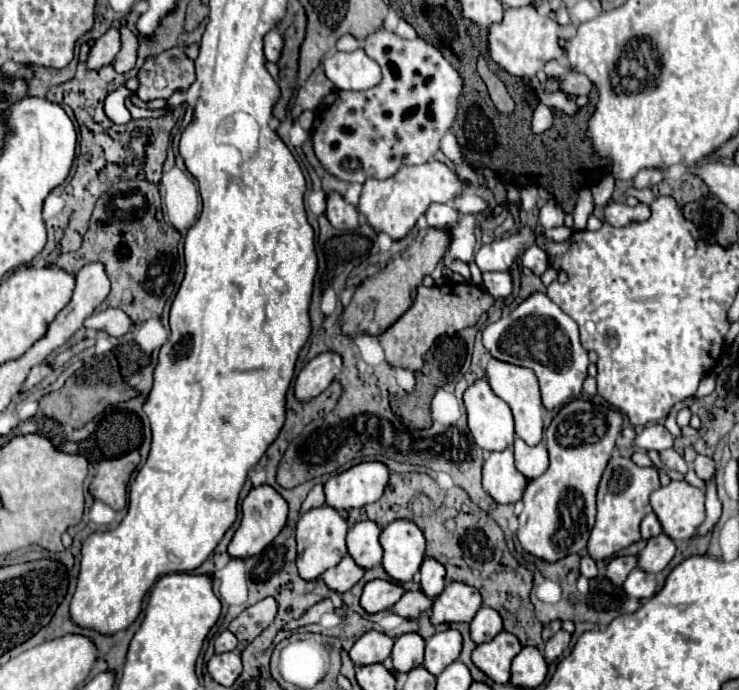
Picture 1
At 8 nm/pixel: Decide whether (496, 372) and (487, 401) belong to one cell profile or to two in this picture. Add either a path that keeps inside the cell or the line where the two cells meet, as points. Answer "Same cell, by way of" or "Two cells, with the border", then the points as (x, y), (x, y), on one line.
Two cells, with the border (484, 377), (487, 378), (492, 391), (503, 402), (506, 402), (507, 406), (512, 410), (516, 437)

